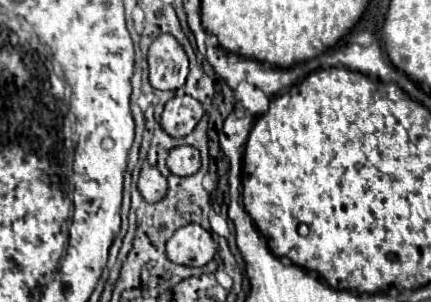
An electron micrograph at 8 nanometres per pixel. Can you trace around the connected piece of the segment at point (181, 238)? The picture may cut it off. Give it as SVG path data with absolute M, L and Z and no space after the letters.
M191 223L177 229L167 241L167 257L177 265L203 267L217 253L217 243L201 225Z

